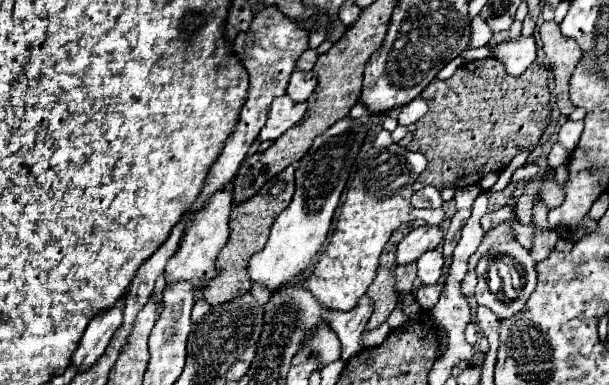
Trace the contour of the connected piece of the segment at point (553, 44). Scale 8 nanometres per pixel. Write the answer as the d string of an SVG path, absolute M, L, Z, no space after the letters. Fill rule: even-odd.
M543 22L539 30L539 38L543 42L543 50L551 62L553 76L555 76L555 92L557 92L557 106L561 114L571 114L575 106L569 100L569 78L581 60L581 46L561 34L557 22Z

